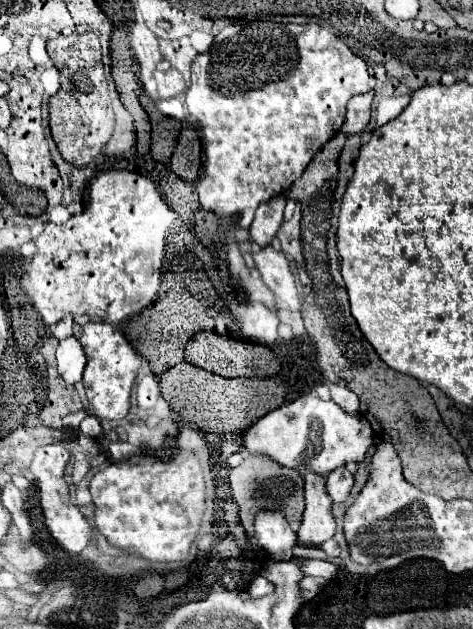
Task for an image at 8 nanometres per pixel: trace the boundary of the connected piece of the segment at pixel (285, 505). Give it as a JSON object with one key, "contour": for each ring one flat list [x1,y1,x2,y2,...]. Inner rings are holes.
{"contour":[[249,456,237,468,231,468,229,482,231,482,233,498,235,498,237,506,239,506,239,518,241,518,241,524,243,524,245,532,247,532,247,538,253,536,255,514,261,512,261,510,285,512,285,518,287,518,289,526,297,532,297,528,301,526,303,508,305,508,305,502,303,502,303,480,297,474,297,470,283,468,283,466,275,464,273,460,269,460,265,456]]}

